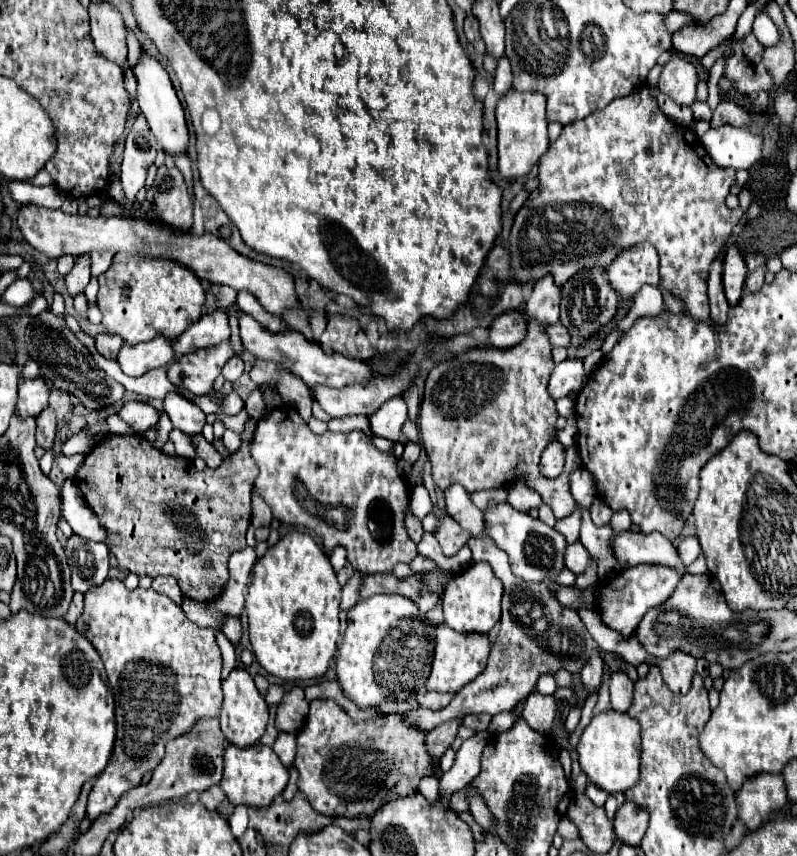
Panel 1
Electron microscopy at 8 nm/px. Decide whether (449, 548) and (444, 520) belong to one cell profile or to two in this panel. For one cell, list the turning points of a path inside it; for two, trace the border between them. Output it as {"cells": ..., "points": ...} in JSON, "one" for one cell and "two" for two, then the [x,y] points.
{"cells":"one","points":[[450,534]]}

